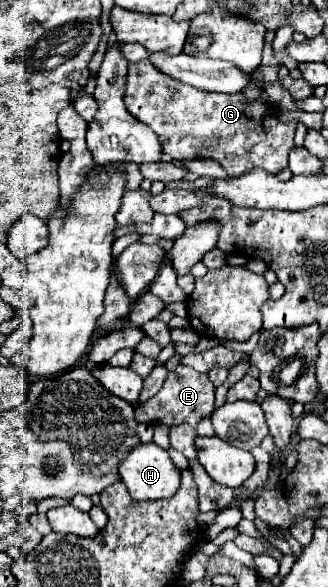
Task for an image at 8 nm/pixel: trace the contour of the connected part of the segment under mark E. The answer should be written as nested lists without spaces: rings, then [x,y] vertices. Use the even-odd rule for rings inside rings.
[[[177,366],[165,380],[163,388],[149,400],[139,402],[135,406],[135,418],[137,422],[143,424],[163,424],[163,426],[179,426],[179,424],[189,424],[193,428],[197,428],[197,424],[211,416],[211,412],[215,410],[215,386],[211,384],[207,374],[201,374],[197,370],[193,370],[191,366]]]

